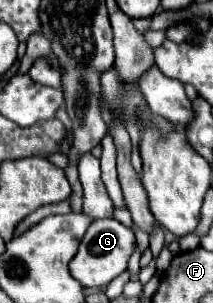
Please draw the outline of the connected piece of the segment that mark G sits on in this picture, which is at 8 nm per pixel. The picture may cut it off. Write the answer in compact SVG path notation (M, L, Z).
M100 219L94 221L88 231L84 233L78 253L74 255L74 259L70 261L70 275L82 285L82 287L104 287L108 285L114 277L118 277L126 267L128 267L128 259L132 255L134 249L134 231L124 227L120 221L116 219Z

